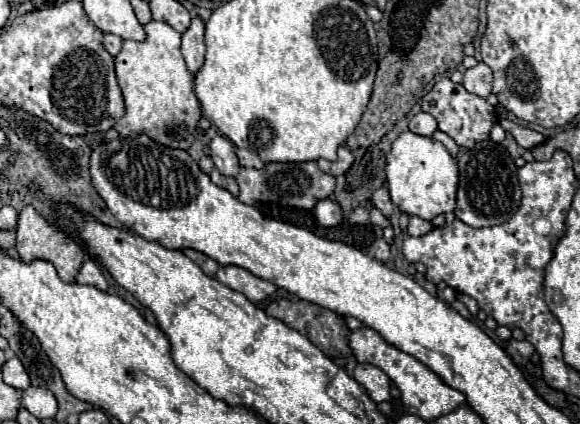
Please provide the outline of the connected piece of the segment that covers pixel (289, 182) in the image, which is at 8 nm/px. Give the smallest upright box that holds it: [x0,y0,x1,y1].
[236,161,336,211]

